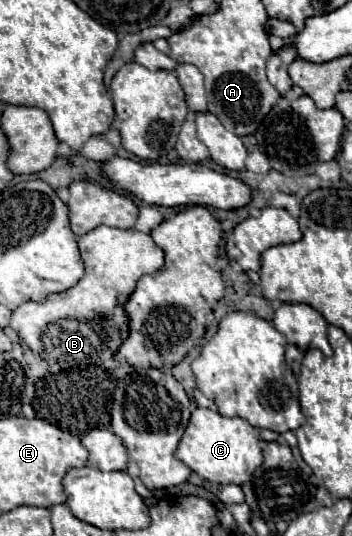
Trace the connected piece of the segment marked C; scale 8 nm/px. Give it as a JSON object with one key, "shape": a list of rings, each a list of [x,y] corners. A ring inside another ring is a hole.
{"shape":[[[196,407],[176,449],[176,457],[210,483],[242,485],[262,463],[258,429],[240,417],[224,417],[218,411]]]}

